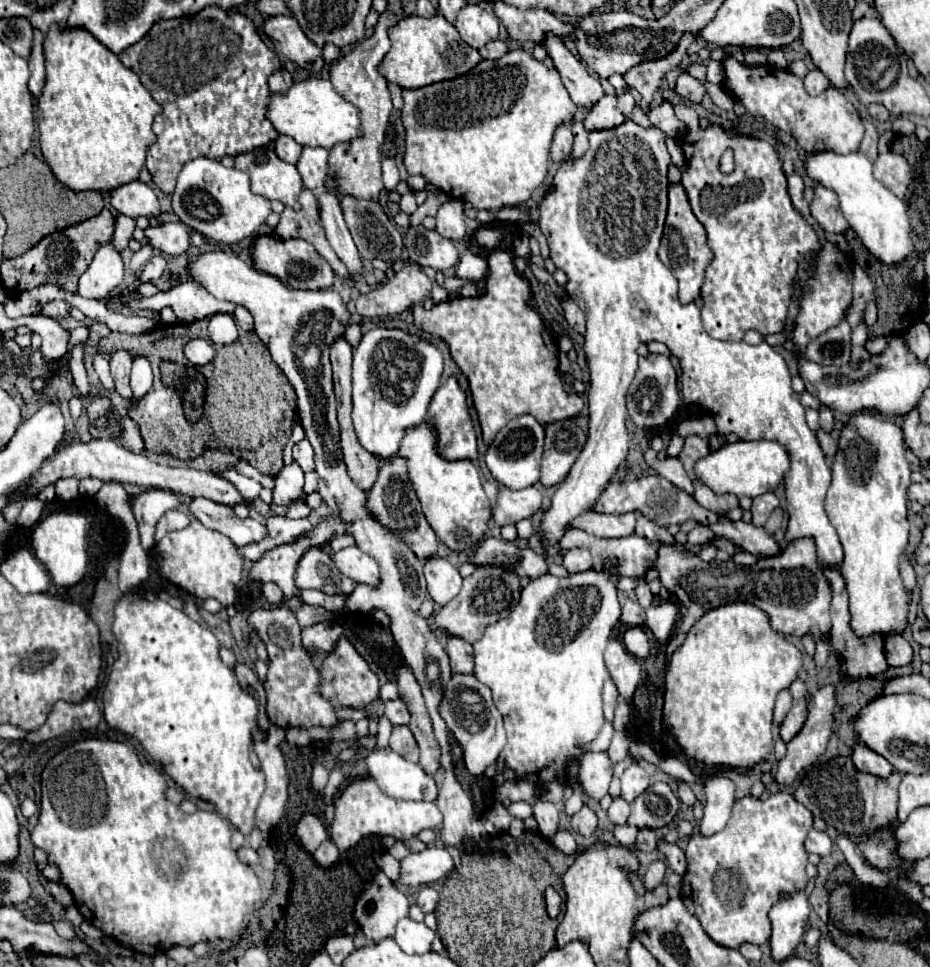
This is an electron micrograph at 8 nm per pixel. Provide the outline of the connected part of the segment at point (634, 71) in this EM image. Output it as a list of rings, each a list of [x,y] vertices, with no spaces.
[[[685,32],[685,34],[681,34],[679,44],[677,44],[667,56],[657,58],[657,60],[649,60],[649,62],[641,62],[641,64],[637,64],[637,66],[633,66],[633,68],[629,68],[629,70],[625,72],[623,78],[625,78],[627,86],[633,88],[633,90],[637,90],[637,92],[643,96],[641,108],[643,108],[645,112],[649,112],[649,104],[651,104],[651,100],[653,100],[655,90],[659,88],[661,78],[663,78],[667,72],[671,72],[673,68],[679,66],[681,58],[685,56],[685,52],[687,52],[687,48],[693,44],[693,40],[695,40],[695,36],[693,36],[691,32]]]

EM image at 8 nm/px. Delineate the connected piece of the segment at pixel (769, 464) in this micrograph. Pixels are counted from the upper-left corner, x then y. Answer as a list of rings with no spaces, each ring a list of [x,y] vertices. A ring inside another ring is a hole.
[[[757,440],[757,442],[735,442],[725,444],[723,448],[709,454],[709,458],[701,458],[695,464],[697,478],[705,482],[713,492],[717,494],[735,494],[737,498],[749,496],[757,498],[765,492],[775,492],[777,486],[785,482],[785,476],[791,466],[791,456],[787,448],[779,442],[769,440]]]

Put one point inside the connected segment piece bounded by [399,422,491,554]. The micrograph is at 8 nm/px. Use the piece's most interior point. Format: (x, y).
(451, 495)

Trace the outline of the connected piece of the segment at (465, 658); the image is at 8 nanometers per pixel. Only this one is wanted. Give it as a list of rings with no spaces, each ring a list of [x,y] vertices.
[[[449,634],[447,636],[447,654],[451,660],[451,672],[461,672],[461,674],[473,672],[473,648],[467,640]]]

